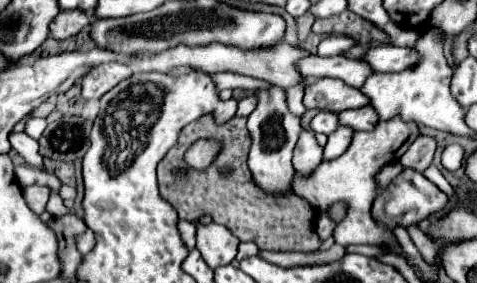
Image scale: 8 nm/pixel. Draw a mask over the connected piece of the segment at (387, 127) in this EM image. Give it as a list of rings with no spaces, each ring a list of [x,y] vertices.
[[[393,117],[389,121],[379,121],[377,127],[373,131],[355,131],[353,141],[349,145],[349,149],[333,159],[333,161],[323,161],[315,173],[311,173],[309,179],[305,179],[303,175],[299,175],[295,171],[295,185],[293,191],[307,199],[317,211],[325,211],[329,205],[337,203],[337,201],[345,201],[349,205],[347,217],[335,227],[333,237],[335,243],[339,245],[349,245],[349,243],[371,243],[371,245],[381,245],[381,243],[389,243],[391,251],[397,255],[403,255],[397,239],[393,237],[393,233],[389,229],[381,229],[381,225],[377,225],[371,217],[371,203],[377,195],[377,185],[373,181],[373,175],[389,161],[393,161],[393,153],[397,149],[401,149],[405,143],[409,143],[413,137],[419,135],[419,129],[415,123],[405,123],[399,117]]]

